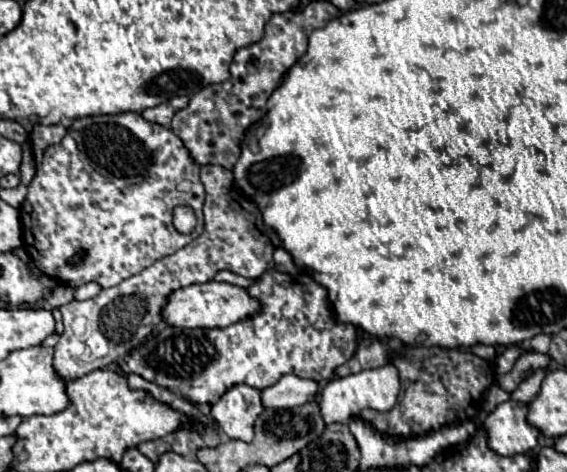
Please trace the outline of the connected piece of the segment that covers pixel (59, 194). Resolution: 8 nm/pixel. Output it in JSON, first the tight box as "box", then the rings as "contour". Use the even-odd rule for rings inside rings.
{"box":[19,113,205,287],"contour":[[[139,113],[97,115],[77,121],[97,123],[99,133],[67,133],[59,145],[47,147],[47,153],[29,183],[27,199],[19,209],[23,249],[41,273],[67,287],[79,287],[91,281],[101,287],[113,287],[123,279],[141,273],[157,259],[189,245],[203,233],[205,189],[199,179],[199,167],[191,161],[185,145],[163,125],[143,121]],[[177,205],[187,205],[197,215],[197,227],[189,235],[181,235],[173,227],[171,219]]]}

